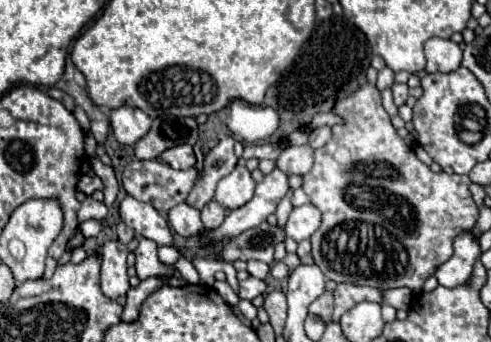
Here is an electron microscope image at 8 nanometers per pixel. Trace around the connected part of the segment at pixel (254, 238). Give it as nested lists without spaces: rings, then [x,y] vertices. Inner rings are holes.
[[[263,222],[257,228],[249,228],[237,238],[229,240],[221,248],[221,256],[225,262],[233,260],[263,260],[267,264],[273,264],[273,250],[279,242],[285,240],[285,230],[275,224],[271,226],[269,222]]]

